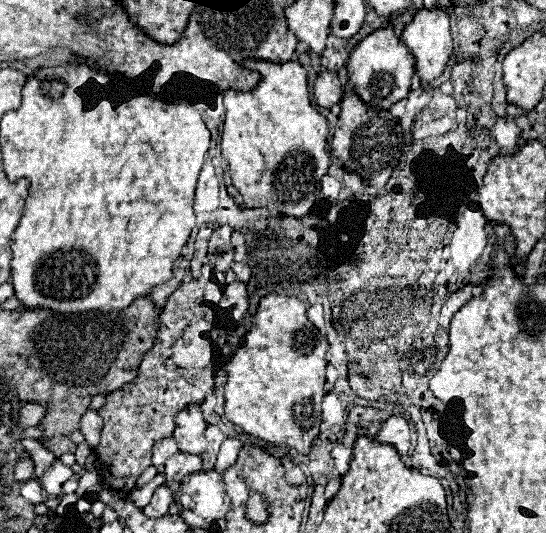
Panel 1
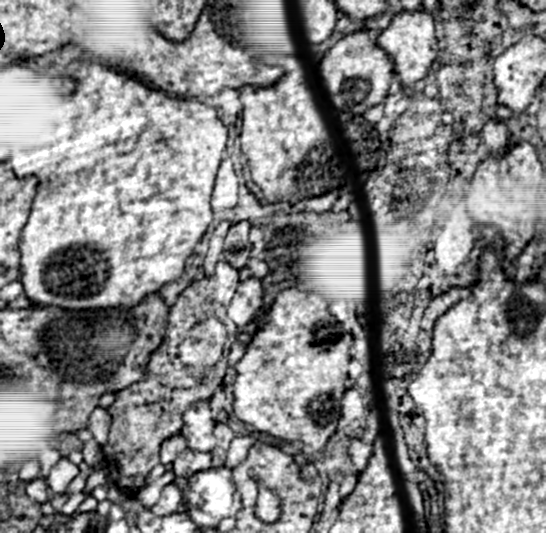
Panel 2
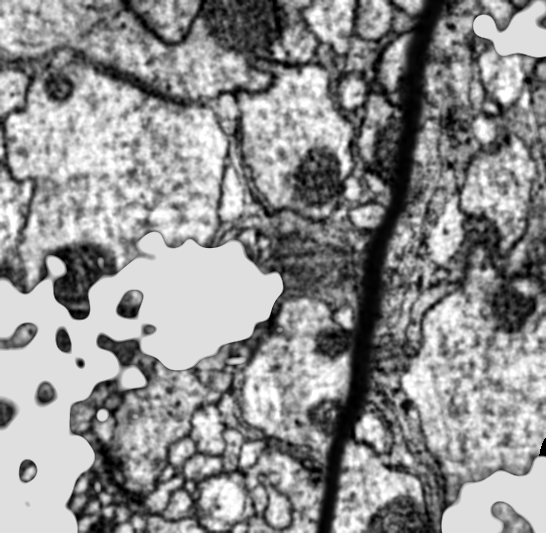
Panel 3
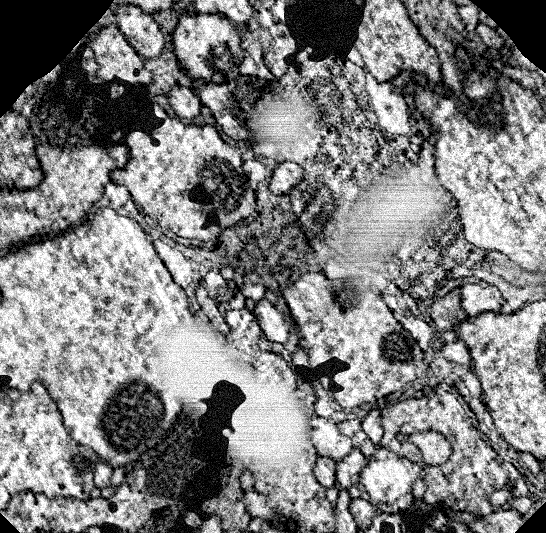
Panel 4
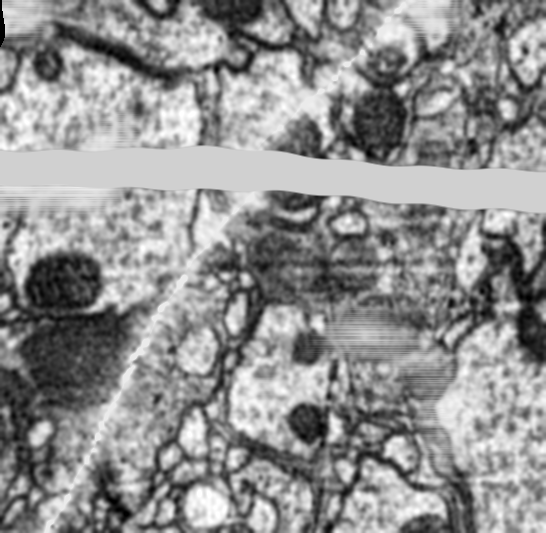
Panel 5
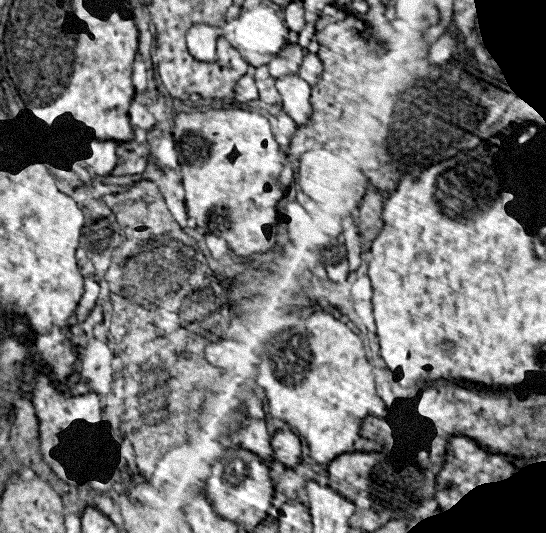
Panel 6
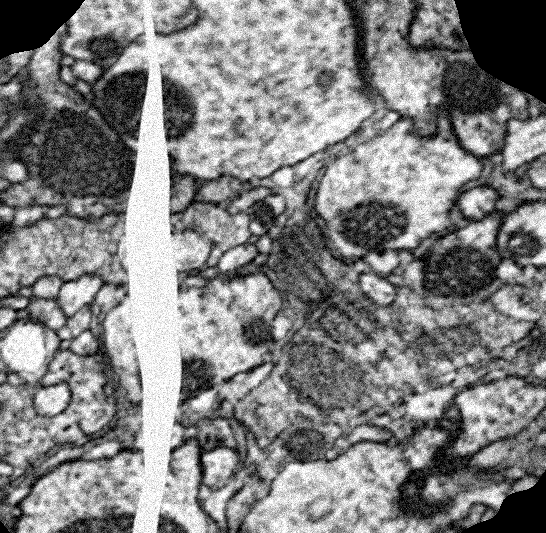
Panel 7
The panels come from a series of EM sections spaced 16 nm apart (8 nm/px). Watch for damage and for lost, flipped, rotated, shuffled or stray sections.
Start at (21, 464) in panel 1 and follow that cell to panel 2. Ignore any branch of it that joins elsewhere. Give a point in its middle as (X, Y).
(31, 471)

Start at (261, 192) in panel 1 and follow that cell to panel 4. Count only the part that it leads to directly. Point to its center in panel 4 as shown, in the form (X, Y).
(187, 177)

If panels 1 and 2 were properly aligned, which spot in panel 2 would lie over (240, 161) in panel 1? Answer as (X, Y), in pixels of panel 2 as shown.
(261, 156)

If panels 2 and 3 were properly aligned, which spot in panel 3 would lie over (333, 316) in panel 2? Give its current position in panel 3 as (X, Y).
(339, 325)

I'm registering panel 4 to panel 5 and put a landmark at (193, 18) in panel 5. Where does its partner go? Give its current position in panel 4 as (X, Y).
(61, 163)

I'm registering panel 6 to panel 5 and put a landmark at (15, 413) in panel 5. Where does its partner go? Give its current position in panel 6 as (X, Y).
(472, 56)

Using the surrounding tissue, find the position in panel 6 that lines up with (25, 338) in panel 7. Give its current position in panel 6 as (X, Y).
(269, 34)

